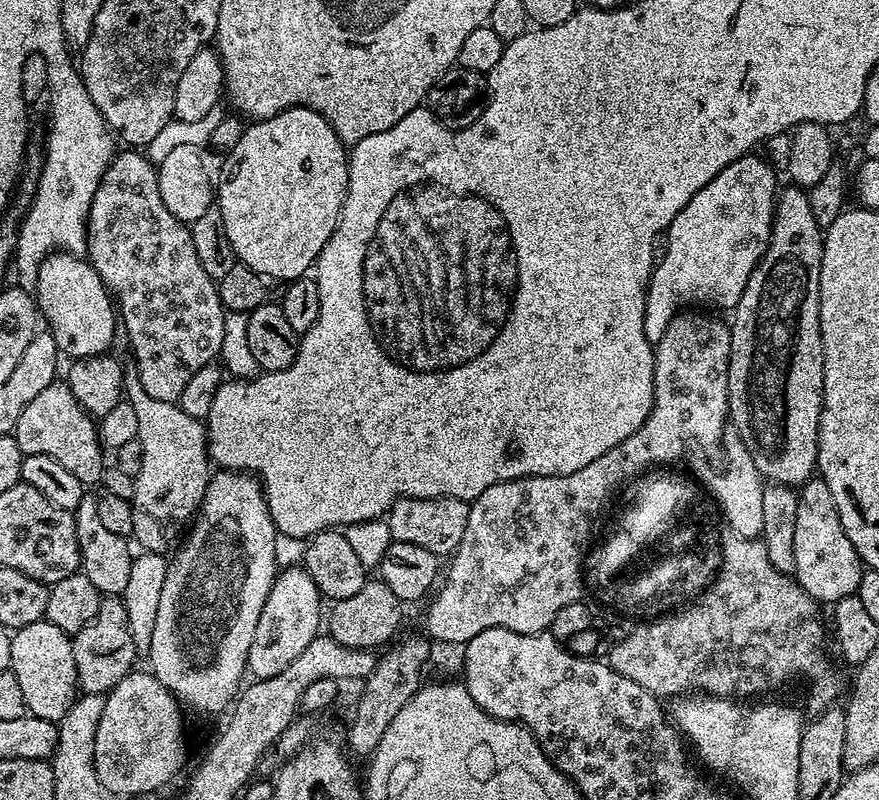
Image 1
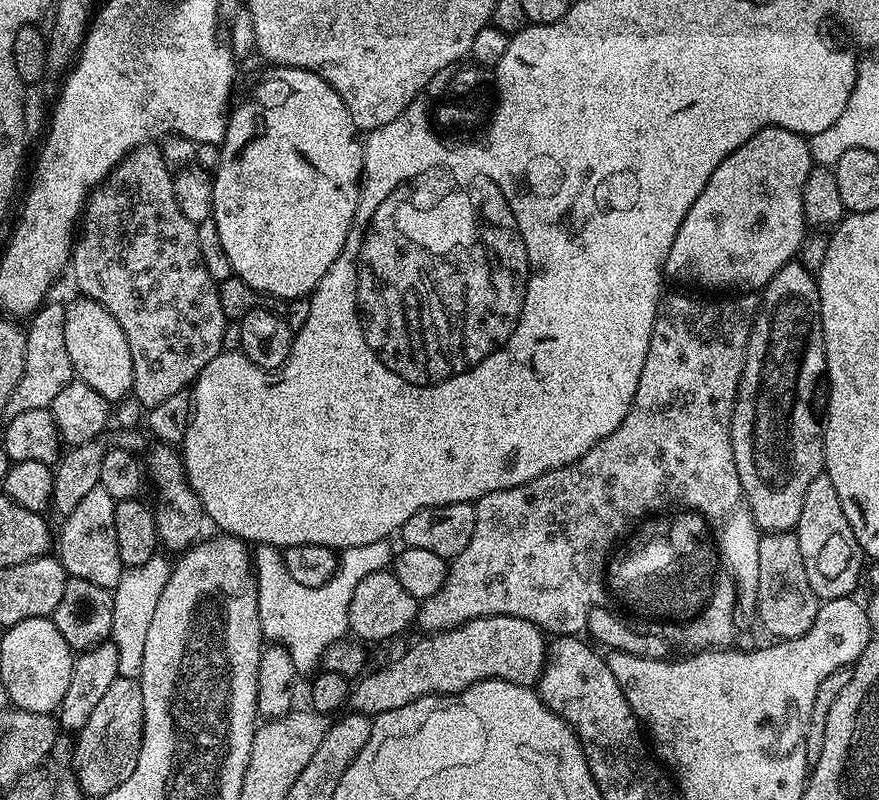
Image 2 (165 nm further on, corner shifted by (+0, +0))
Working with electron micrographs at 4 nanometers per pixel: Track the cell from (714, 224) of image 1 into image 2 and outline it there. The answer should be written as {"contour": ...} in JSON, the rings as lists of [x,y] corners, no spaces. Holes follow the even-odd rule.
{"contour":[[[785,128],[758,130],[758,134],[754,134],[746,143],[738,146],[738,150],[731,152],[720,163],[718,170],[714,170],[714,174],[710,174],[710,182],[706,182],[706,186],[702,190],[702,194],[698,194],[694,206],[690,206],[686,218],[682,218],[682,226],[678,226],[678,234],[674,234],[674,246],[670,246],[670,254],[664,263],[664,276],[668,278],[673,276],[674,279],[681,280],[684,284],[697,284],[700,288],[729,288],[732,291],[729,293],[732,294],[752,294],[765,288],[770,282],[770,278],[774,278],[774,274],[778,274],[778,270],[782,270],[782,266],[793,263],[797,259],[800,248],[804,244],[806,235],[804,187],[806,178],[812,173],[813,167],[814,161],[808,149],[808,140],[800,133],[791,132]]]}

